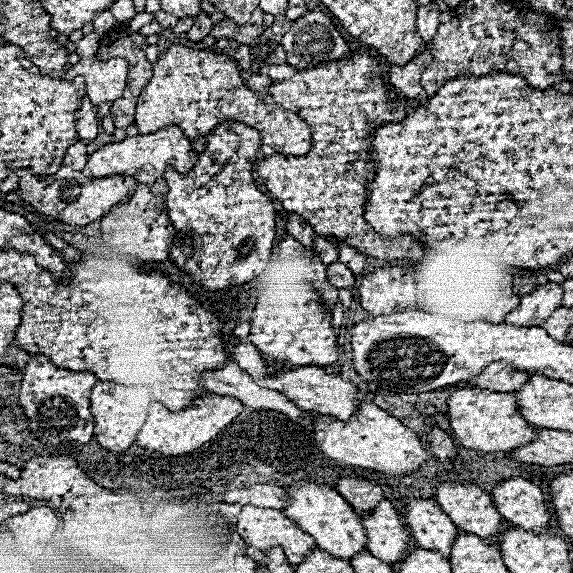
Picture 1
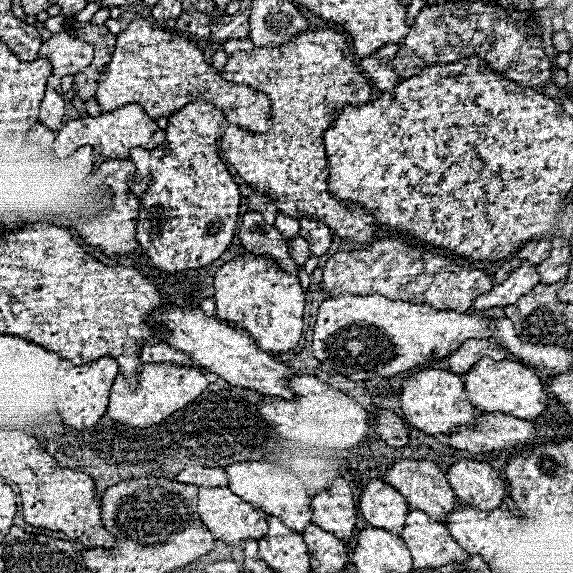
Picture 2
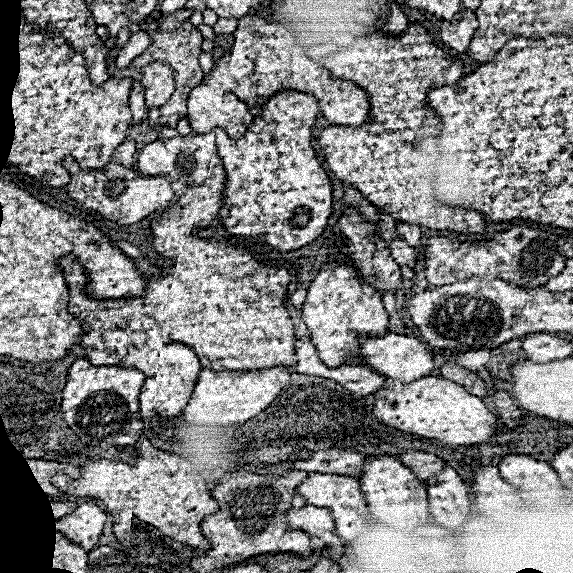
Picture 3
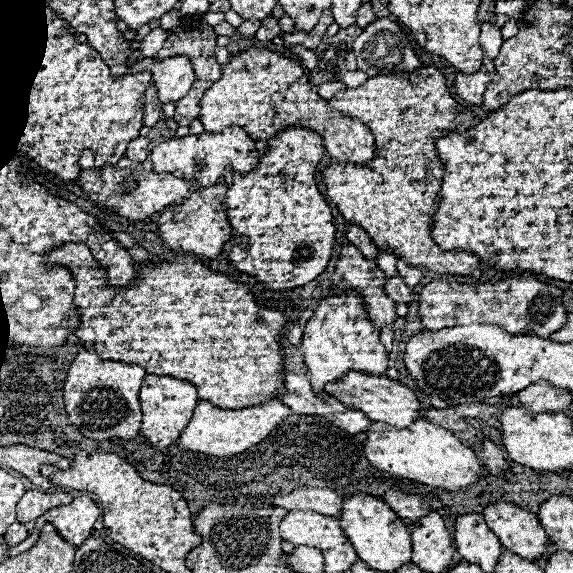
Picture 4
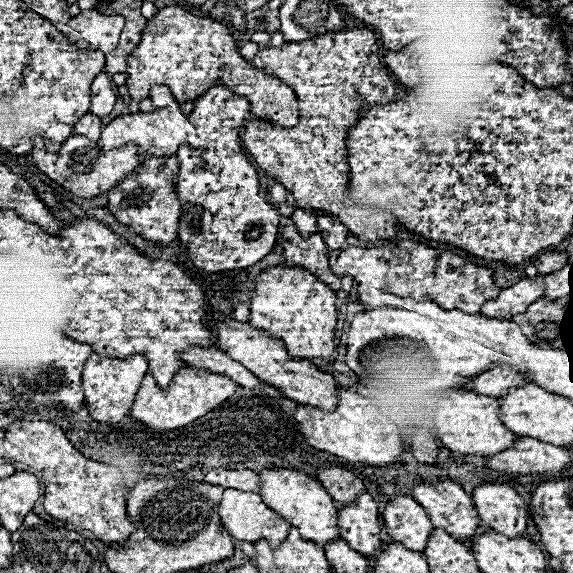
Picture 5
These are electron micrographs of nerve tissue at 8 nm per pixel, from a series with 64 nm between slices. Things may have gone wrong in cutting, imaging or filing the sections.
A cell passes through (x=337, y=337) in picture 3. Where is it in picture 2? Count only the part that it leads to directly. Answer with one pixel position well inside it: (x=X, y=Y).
(x=251, y=291)

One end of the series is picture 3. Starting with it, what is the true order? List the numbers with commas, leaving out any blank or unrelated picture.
3, 4, 1, 5, 2

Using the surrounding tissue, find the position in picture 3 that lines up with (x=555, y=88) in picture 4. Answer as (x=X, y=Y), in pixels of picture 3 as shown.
(x=541, y=35)

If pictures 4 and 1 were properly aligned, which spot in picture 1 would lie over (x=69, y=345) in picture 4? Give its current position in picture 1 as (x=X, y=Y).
(x=18, y=355)

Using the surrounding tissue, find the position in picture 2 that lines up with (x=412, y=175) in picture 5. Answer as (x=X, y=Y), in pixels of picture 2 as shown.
(x=394, y=176)

